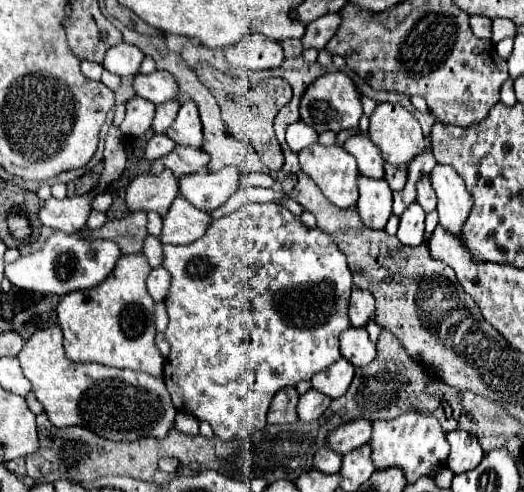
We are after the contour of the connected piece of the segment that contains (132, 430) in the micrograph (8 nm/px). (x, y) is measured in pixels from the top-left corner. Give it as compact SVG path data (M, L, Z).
M58 325L38 329L18 355L24 375L32 383L32 391L44 405L54 427L86 427L110 441L140 441L146 437L164 439L174 425L176 407L162 377L136 373L128 369L112 369L100 363L76 367L66 359L62 345L62 329Z

